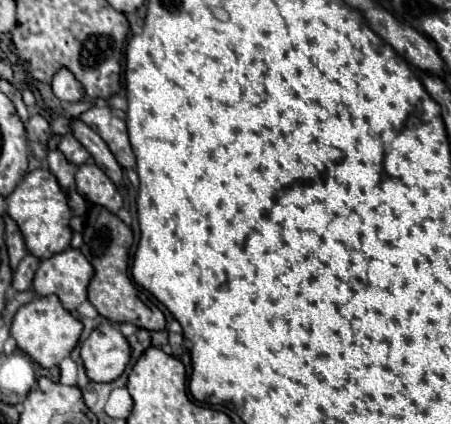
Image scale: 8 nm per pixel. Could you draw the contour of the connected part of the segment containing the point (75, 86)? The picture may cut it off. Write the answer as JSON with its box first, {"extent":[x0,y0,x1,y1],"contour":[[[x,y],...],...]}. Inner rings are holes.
{"extent":[51,69,85,103],"contour":[[[59,69],[55,73],[51,87],[53,87],[53,93],[65,103],[79,103],[85,97],[83,85],[67,69]]]}

